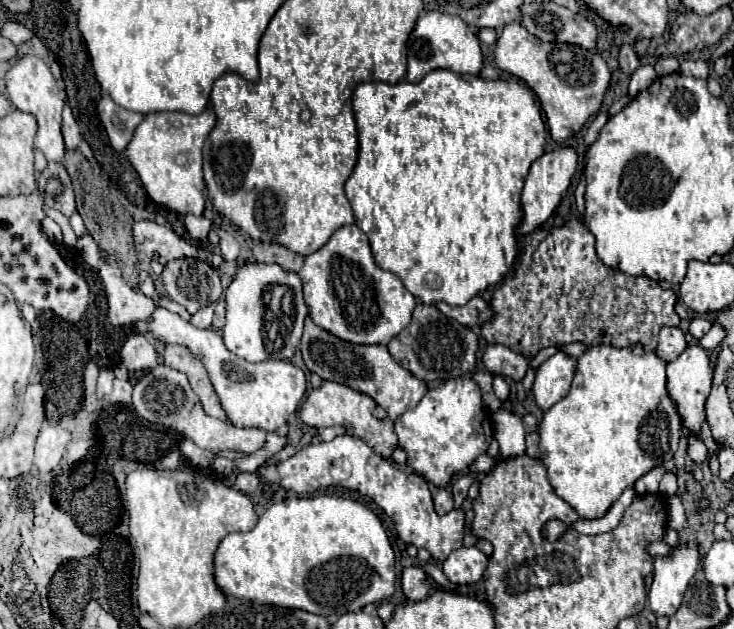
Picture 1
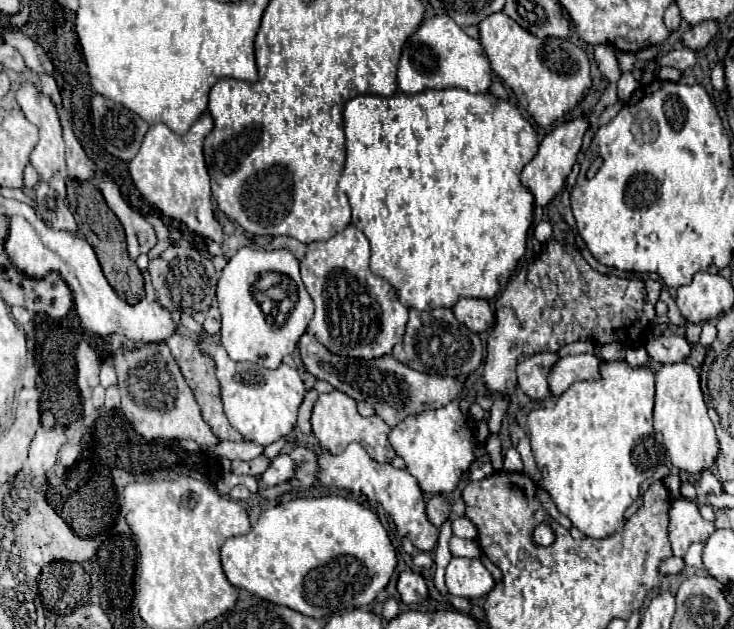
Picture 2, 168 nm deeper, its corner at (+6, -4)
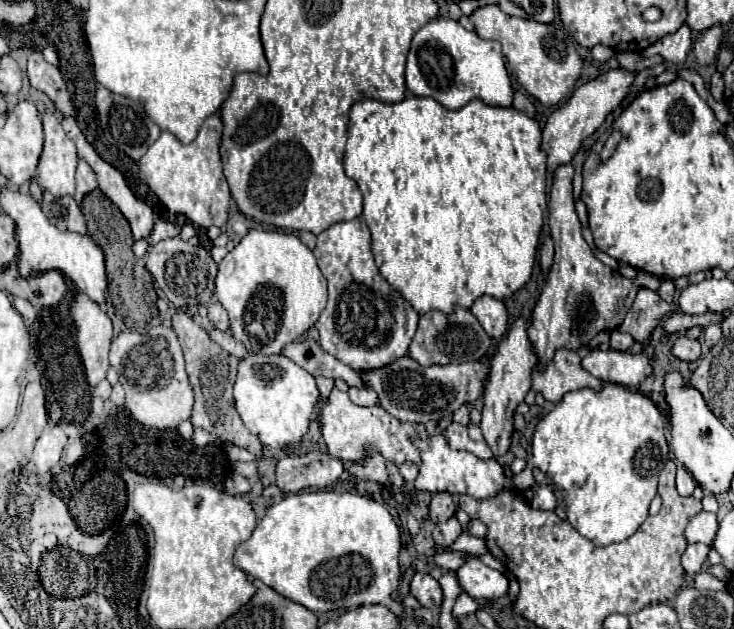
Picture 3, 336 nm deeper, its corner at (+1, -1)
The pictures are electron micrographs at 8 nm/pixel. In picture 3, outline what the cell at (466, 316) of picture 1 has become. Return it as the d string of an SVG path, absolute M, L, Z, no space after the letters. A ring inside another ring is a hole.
M484 295L480 299L474 301L472 309L470 309L476 319L480 321L480 325L484 327L484 331L494 337L500 339L506 333L508 327L508 309L500 299L494 299L490 295Z

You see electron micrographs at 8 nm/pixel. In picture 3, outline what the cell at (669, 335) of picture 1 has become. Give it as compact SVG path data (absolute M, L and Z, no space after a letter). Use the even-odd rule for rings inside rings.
M680 335L672 345L672 353L682 361L698 361L702 351L700 351L700 343L696 339L688 339L688 337Z

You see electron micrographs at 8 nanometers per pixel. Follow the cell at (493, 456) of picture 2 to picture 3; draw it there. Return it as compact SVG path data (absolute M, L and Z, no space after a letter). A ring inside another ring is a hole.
M518 319L512 325L512 329L502 337L498 351L492 357L492 375L488 379L488 387L484 389L484 409L482 409L480 429L494 457L502 457L508 453L514 433L514 411L524 401L530 389L530 375L534 371L536 359L532 359L532 347L528 347L526 329L528 329L528 321Z

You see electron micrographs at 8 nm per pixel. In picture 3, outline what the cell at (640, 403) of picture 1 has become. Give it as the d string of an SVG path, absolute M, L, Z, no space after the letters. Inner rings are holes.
M612 383L598 393L592 389L568 391L564 399L538 423L532 439L531 457L526 468L513 476L514 486L519 490L528 488L529 470L538 468L546 473L548 483L560 495L568 523L582 537L590 539L598 547L624 541L646 521L650 501L656 497L658 475L668 461L664 427L666 421L662 419L660 409L642 393L630 393Z

